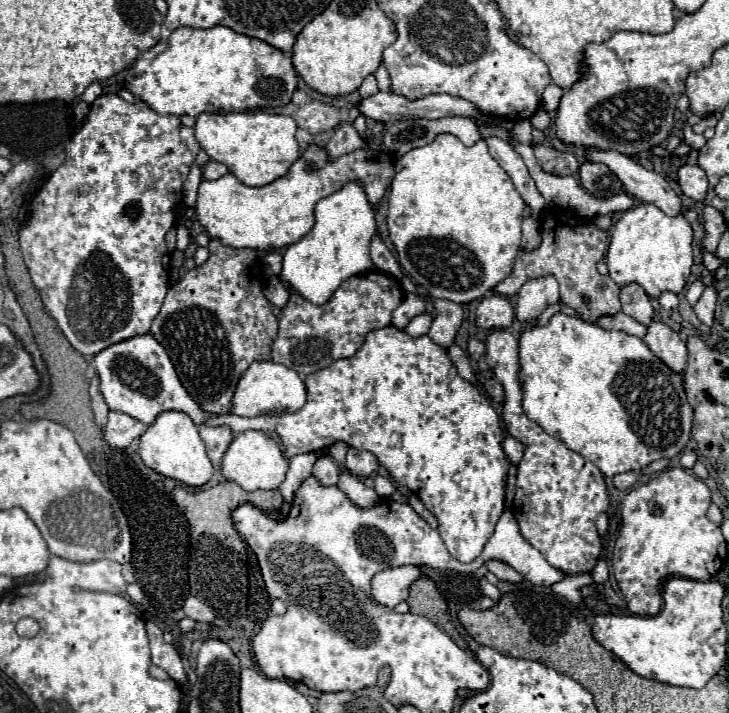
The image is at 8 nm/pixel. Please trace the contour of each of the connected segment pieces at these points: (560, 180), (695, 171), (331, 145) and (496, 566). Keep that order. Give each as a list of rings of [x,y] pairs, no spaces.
[[[510,140],[510,144],[514,146],[514,150],[524,158],[526,166],[528,166],[528,172],[532,176],[532,180],[536,182],[536,188],[538,192],[544,196],[544,200],[548,202],[548,206],[552,208],[560,208],[560,210],[570,210],[574,214],[578,214],[580,218],[586,218],[586,220],[594,220],[596,216],[602,216],[602,214],[614,214],[614,212],[624,212],[628,208],[634,206],[634,200],[628,196],[628,194],[616,194],[608,200],[598,200],[594,198],[592,194],[588,194],[584,188],[578,186],[578,182],[572,178],[572,176],[554,176],[554,174],[548,174],[540,168],[540,164],[536,162],[536,156],[532,152],[532,146],[530,144],[518,144],[516,140]]]
[[[688,164],[682,166],[678,170],[678,184],[688,198],[704,202],[708,190],[708,176],[700,166],[688,166]]]
[[[356,107],[349,110],[349,118],[346,124],[342,124],[334,134],[332,138],[328,140],[326,144],[326,152],[328,152],[328,160],[336,160],[340,158],[342,154],[348,154],[348,152],[354,152],[358,148],[364,148],[364,140],[358,136],[358,132],[354,130],[352,126],[352,120],[356,116],[360,116],[360,112]]]
[[[490,560],[490,562],[486,562],[486,566],[488,566],[488,570],[490,570],[492,574],[496,574],[500,580],[506,580],[506,582],[512,582],[512,584],[522,582],[522,576],[520,576],[516,570],[512,570],[512,566],[508,566],[508,564],[500,562],[500,560]]]

